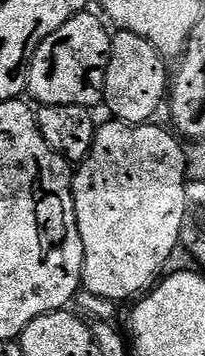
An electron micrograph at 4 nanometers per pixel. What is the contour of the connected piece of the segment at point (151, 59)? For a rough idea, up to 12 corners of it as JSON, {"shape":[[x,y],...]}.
{"shape":[[144,37],[110,41],[104,107],[146,125],[168,99],[167,60]]}

